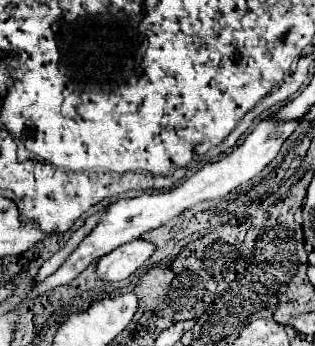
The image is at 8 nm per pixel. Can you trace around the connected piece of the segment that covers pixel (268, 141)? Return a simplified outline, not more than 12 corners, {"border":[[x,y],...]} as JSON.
{"border":[[267,117],[233,153],[169,191],[119,199],[29,297],[71,283],[199,203],[229,195],[275,159],[299,121]]}

